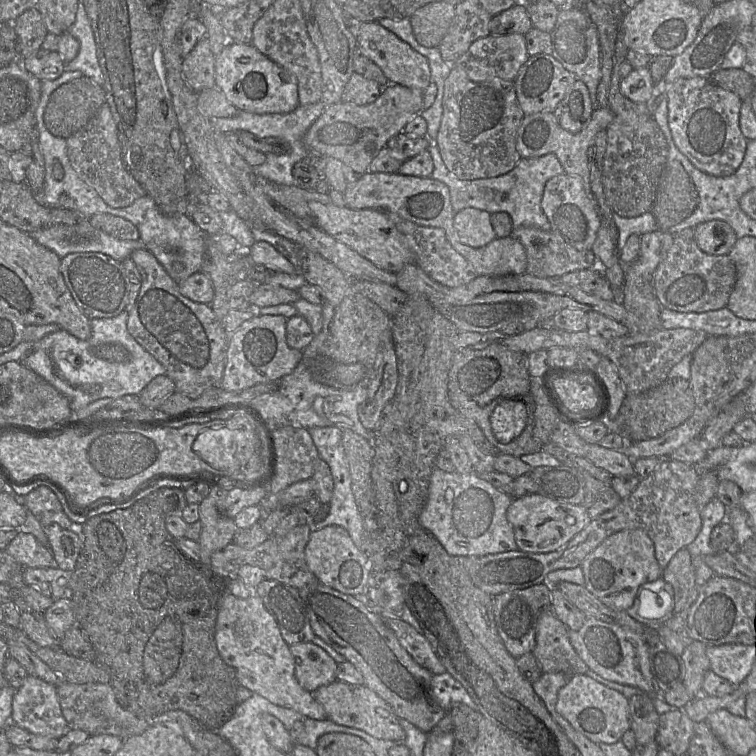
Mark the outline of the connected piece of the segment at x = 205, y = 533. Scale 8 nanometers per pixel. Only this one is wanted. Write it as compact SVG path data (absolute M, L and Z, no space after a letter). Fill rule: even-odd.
M206 497L199 504L201 533L198 543L202 560L211 564L211 556L233 542L238 530L234 520L222 515L212 497Z

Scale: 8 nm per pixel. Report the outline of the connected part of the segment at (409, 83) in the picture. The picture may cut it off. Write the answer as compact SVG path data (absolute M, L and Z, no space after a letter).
M377 21L359 24L355 36L357 49L383 71L390 84L424 91L431 83L431 70L427 58Z

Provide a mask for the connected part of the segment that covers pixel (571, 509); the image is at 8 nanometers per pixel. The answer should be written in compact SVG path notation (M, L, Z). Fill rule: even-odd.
M539 493L514 498L507 511L507 519L514 529L519 549L532 553L564 549L593 520L584 505L555 501Z

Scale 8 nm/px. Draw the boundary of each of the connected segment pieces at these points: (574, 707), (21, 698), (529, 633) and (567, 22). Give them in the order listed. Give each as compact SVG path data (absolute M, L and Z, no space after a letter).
M588 675L571 677L559 691L556 709L578 732L596 744L616 743L631 728L629 699Z
M28 675L15 690L11 723L36 735L61 738L69 727L62 715L57 686Z
M541 583L493 596L493 613L498 633L507 651L516 660L525 654L533 653L536 646L538 618L541 612L552 610L554 587L557 586Z
M576 5L570 9L559 8L555 26L550 32L553 48L552 56L565 69L574 73L578 80L586 84L595 107L605 107L597 103L597 88L600 82L599 77L601 77L599 70L595 70L598 64L598 30L583 7Z

